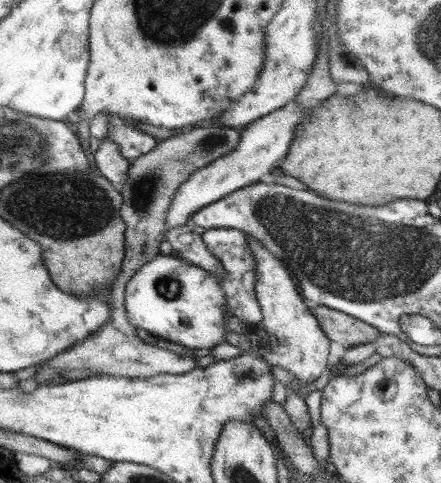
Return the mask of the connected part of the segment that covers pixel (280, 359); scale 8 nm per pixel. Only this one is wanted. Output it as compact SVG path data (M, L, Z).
M247 236L248 251L254 263L254 294L261 310L259 332L265 339L265 361L274 367L289 372L298 382L298 391L289 391L282 408L289 416L290 422L300 435L305 436L310 428L308 411L304 404L304 390L314 383L326 368L329 340L320 330L311 311L302 303L296 282L286 270L284 263L272 256L262 244Z

